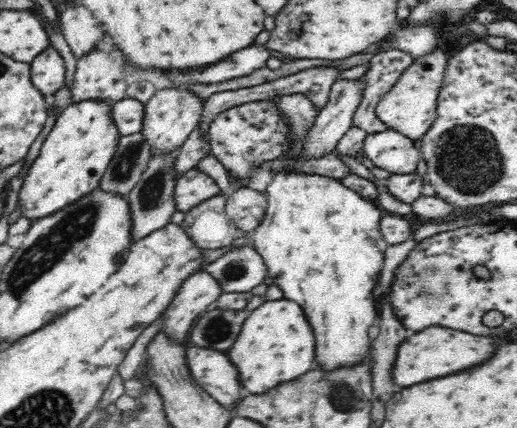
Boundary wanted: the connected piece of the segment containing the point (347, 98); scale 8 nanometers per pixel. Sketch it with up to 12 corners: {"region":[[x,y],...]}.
{"region":[[338,80],[308,130],[302,152],[316,159],[336,151],[353,126],[368,84]]}

